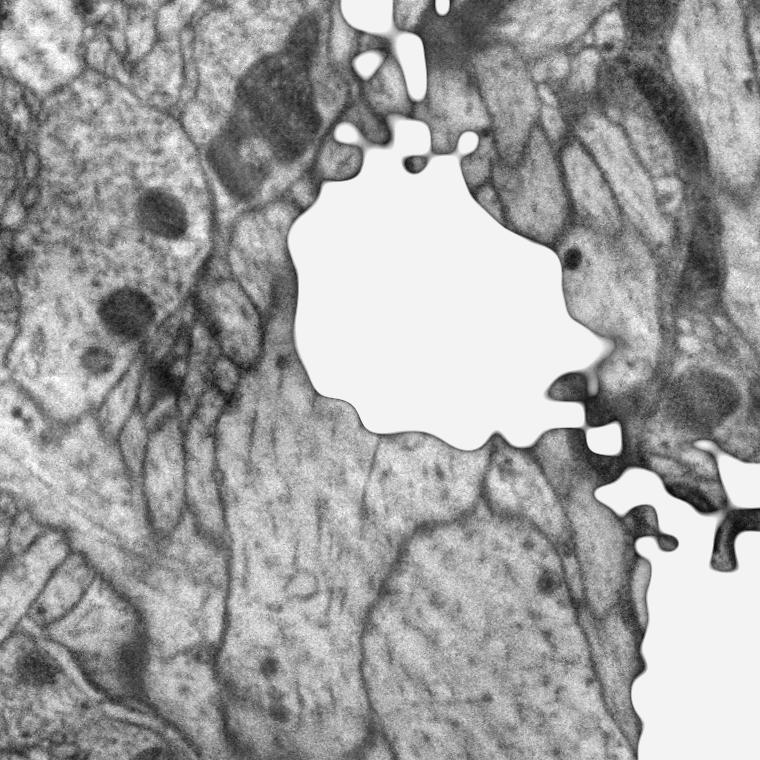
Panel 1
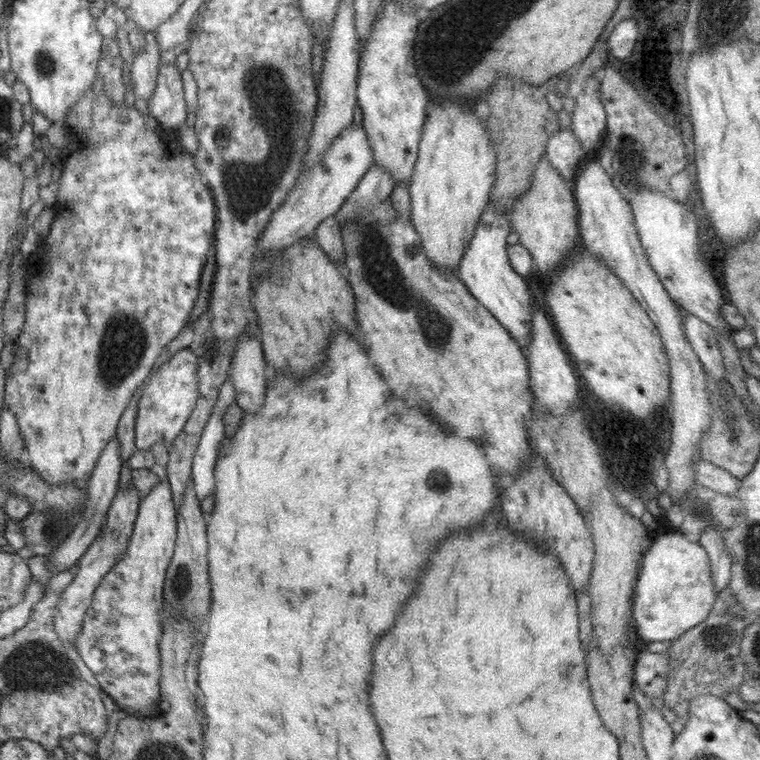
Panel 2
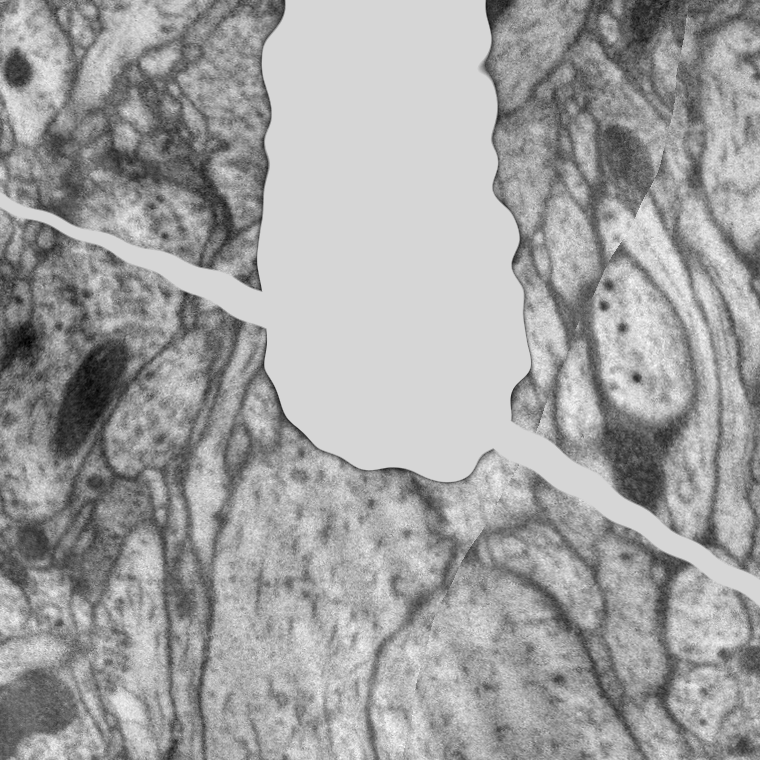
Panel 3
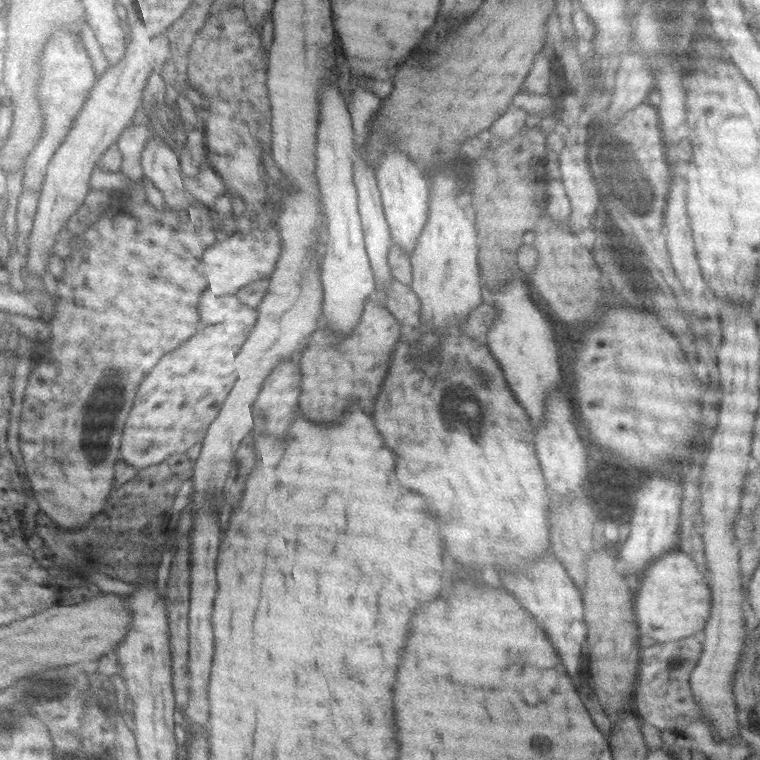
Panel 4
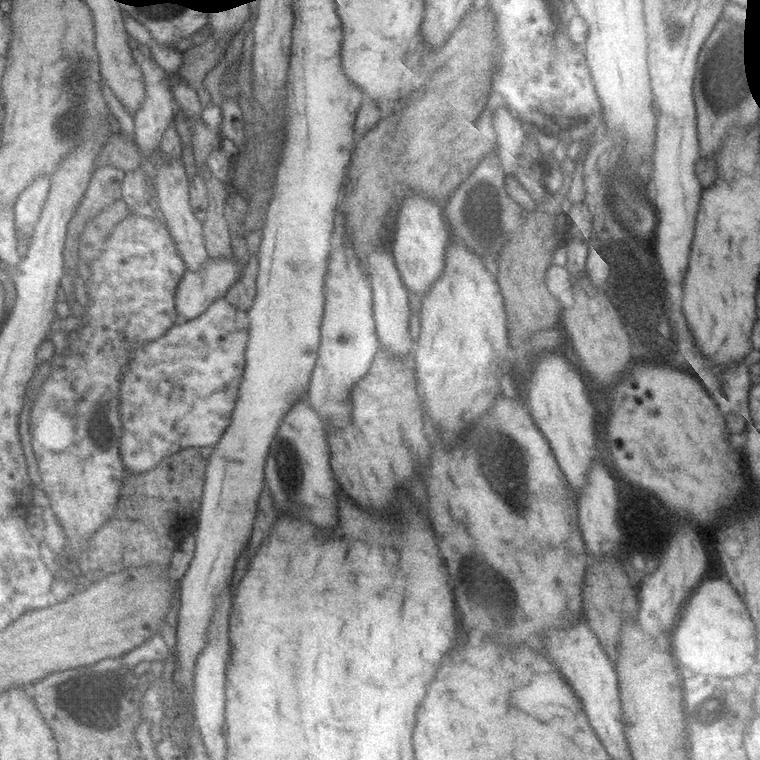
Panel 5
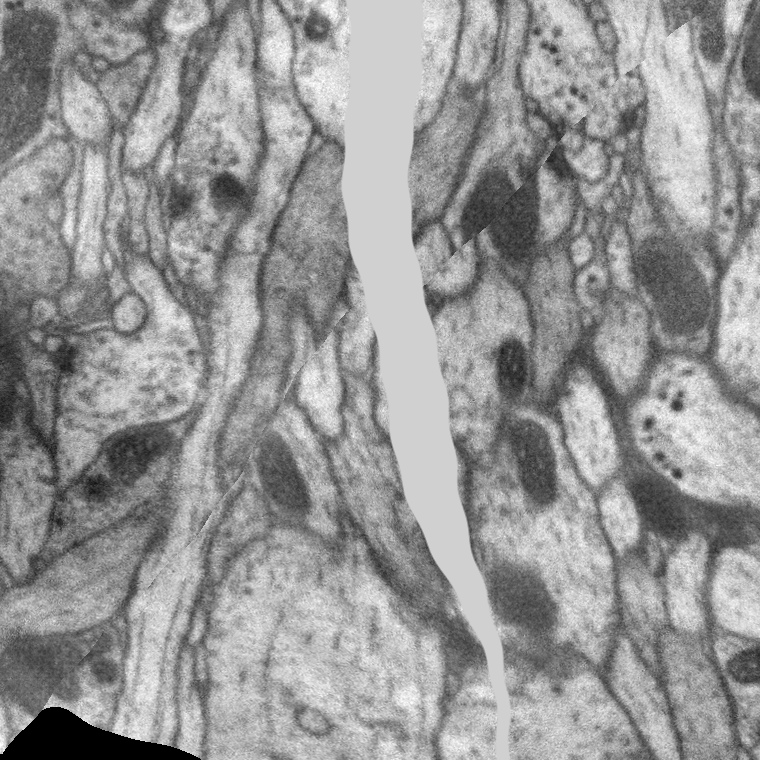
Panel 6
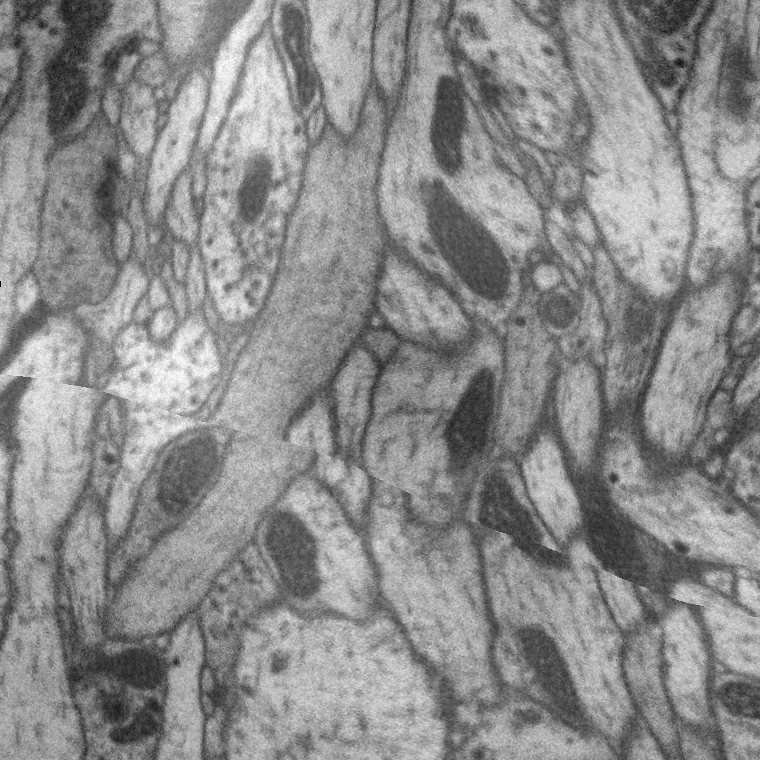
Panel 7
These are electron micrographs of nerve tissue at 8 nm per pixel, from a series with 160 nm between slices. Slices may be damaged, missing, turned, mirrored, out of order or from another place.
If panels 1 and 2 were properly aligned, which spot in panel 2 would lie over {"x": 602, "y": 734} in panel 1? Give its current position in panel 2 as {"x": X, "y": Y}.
{"x": 595, "y": 730}

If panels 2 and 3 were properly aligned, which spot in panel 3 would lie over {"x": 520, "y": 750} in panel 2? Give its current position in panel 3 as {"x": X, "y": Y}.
{"x": 516, "y": 725}

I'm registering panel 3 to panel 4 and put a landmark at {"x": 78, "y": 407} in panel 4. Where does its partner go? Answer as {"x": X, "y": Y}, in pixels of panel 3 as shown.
{"x": 51, "y": 412}

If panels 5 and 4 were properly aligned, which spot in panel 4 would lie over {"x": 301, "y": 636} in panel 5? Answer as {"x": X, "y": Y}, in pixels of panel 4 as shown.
{"x": 284, "y": 635}

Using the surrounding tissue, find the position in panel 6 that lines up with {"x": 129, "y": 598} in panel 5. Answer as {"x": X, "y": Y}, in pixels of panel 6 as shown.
{"x": 70, "y": 581}

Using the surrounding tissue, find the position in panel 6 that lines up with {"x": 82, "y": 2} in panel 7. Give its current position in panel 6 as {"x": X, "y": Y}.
{"x": 30, "y": 14}

